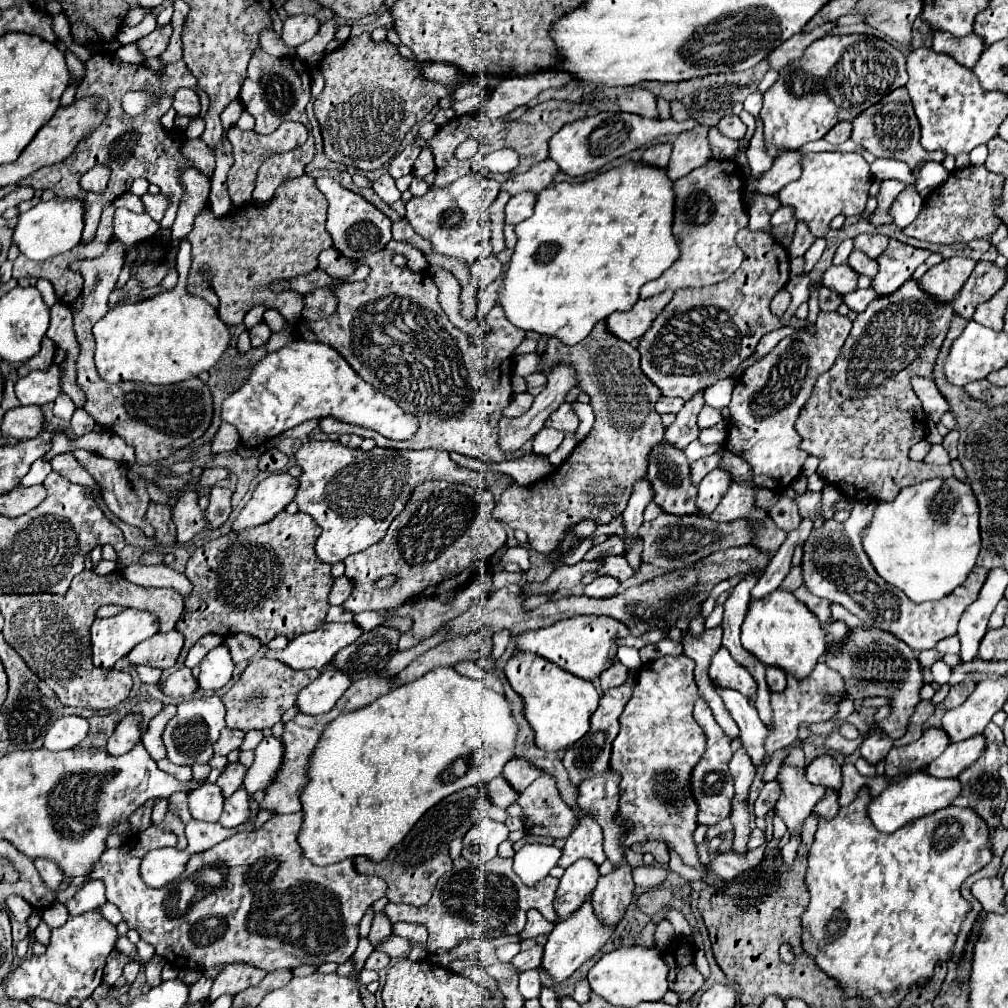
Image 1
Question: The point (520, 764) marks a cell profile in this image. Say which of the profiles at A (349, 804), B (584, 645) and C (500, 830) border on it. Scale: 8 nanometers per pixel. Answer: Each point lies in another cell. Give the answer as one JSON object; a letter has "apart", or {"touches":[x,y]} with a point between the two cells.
{"A":{"touches":[505,764]},"B":"apart","C":"apart"}

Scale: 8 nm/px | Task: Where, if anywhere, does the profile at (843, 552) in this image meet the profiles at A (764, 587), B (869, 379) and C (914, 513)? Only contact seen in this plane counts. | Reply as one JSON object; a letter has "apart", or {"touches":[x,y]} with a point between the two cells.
{"A":{"touches":[807,537]},"B":{"touches":[867,499]},"C":{"touches":[895,586]}}

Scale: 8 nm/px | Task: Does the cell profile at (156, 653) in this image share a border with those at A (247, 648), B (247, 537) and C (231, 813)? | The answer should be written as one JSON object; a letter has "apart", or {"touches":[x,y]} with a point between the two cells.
{"A":"apart","B":{"touches":[182,645]},"C":"apart"}

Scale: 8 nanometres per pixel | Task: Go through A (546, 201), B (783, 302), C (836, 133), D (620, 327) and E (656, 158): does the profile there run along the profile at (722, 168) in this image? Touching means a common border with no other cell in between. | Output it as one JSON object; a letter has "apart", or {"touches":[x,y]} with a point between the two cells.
{"A":{"touches":[674,236]},"B":"apart","C":"apart","D":{"touches":[657,294]},"E":"apart"}

